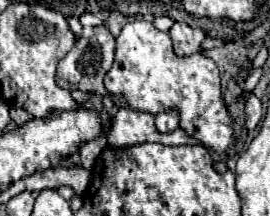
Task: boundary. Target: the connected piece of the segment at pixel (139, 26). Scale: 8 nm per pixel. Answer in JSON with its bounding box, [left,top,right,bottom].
[105,19,233,153]

